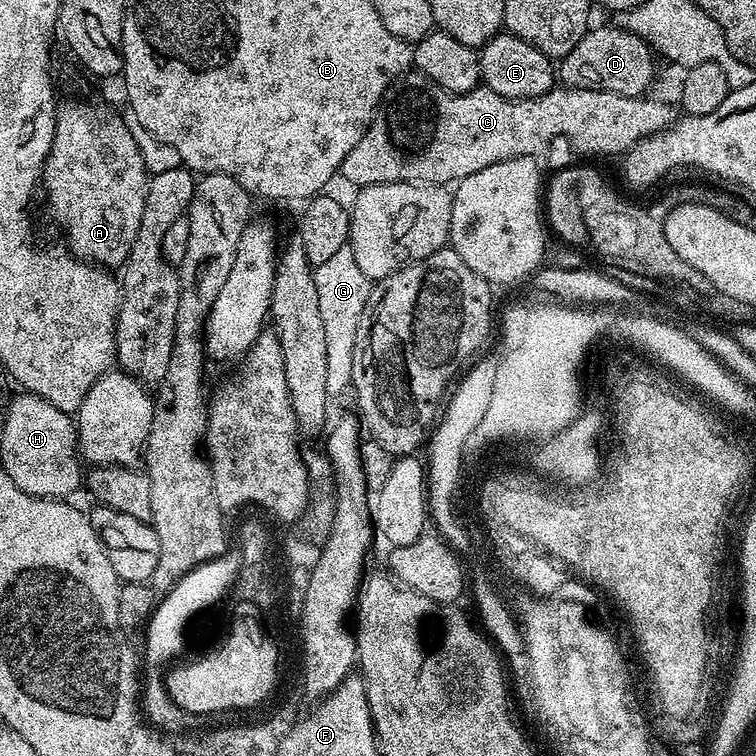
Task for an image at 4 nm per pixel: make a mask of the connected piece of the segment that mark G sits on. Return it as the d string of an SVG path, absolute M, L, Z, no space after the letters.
M351 245L342 249L315 267L315 286L318 289L318 304L326 333L326 390L329 397L336 398L351 387L353 376L354 342L357 341L358 326L369 300L372 282L362 273L354 259Z

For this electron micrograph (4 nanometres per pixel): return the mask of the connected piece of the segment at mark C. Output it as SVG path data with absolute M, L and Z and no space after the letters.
M412 70L407 74L395 80L388 88L380 107L376 109L374 118L370 122L370 126L366 130L366 134L362 138L362 142L358 142L358 146L354 146L354 150L350 150L350 154L346 154L346 158L342 162L339 170L341 177L345 176L350 183L355 186L363 186L365 184L411 184L419 182L421 184L439 184L441 186L451 185L453 182L465 180L470 174L478 174L478 170L486 170L486 166L494 166L503 160L509 160L515 156L539 157L539 152L544 152L551 146L552 140L556 140L559 136L565 136L572 143L572 148L576 152L581 152L584 156L616 156L628 151L642 138L646 138L655 132L666 130L677 119L678 112L670 105L663 104L660 100L648 100L647 95L643 96L623 96L622 94L610 94L609 92L599 92L598 90L582 90L581 88L569 88L567 86L557 86L551 88L546 94L542 94L538 98L526 98L525 100L511 100L510 98L502 98L502 94L494 94L494 90L477 86L469 92L451 92L442 86L438 86L430 78L426 78L421 72Z

